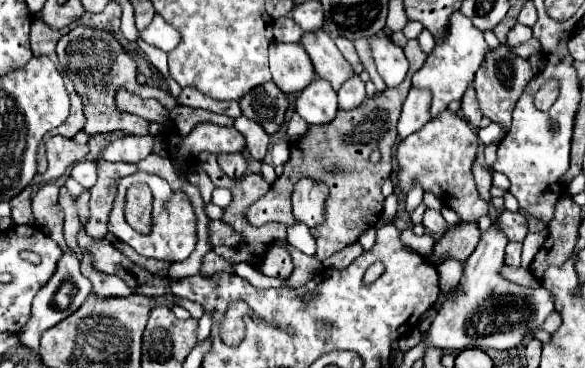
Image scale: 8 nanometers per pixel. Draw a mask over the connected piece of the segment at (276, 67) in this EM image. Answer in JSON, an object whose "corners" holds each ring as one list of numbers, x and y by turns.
{"corners":[[273,42,269,48,269,66,273,82,285,92,301,92,313,78,313,64,301,44,283,44]]}

